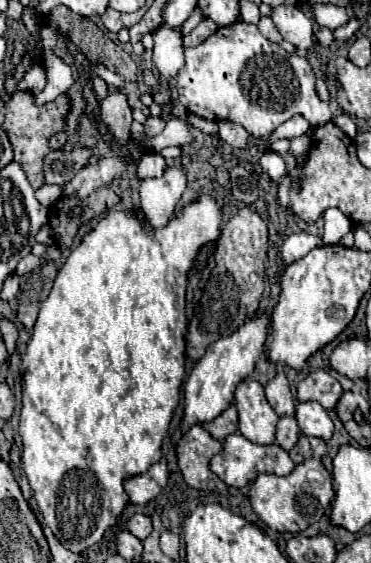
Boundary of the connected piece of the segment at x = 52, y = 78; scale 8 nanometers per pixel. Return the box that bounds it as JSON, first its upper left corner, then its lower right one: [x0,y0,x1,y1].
[33,54,73,106]

